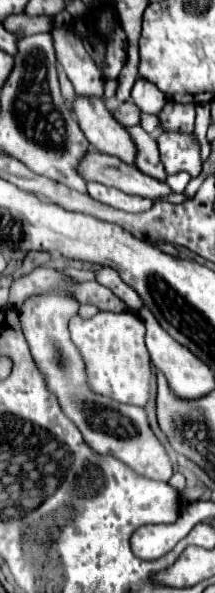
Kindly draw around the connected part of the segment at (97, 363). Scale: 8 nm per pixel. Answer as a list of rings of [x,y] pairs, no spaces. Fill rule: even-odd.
[[[101,311],[91,319],[75,315],[69,321],[69,331],[75,347],[85,361],[87,383],[93,393],[111,397],[119,403],[139,407],[147,405],[151,393],[151,361],[143,343],[145,325],[133,311]]]

